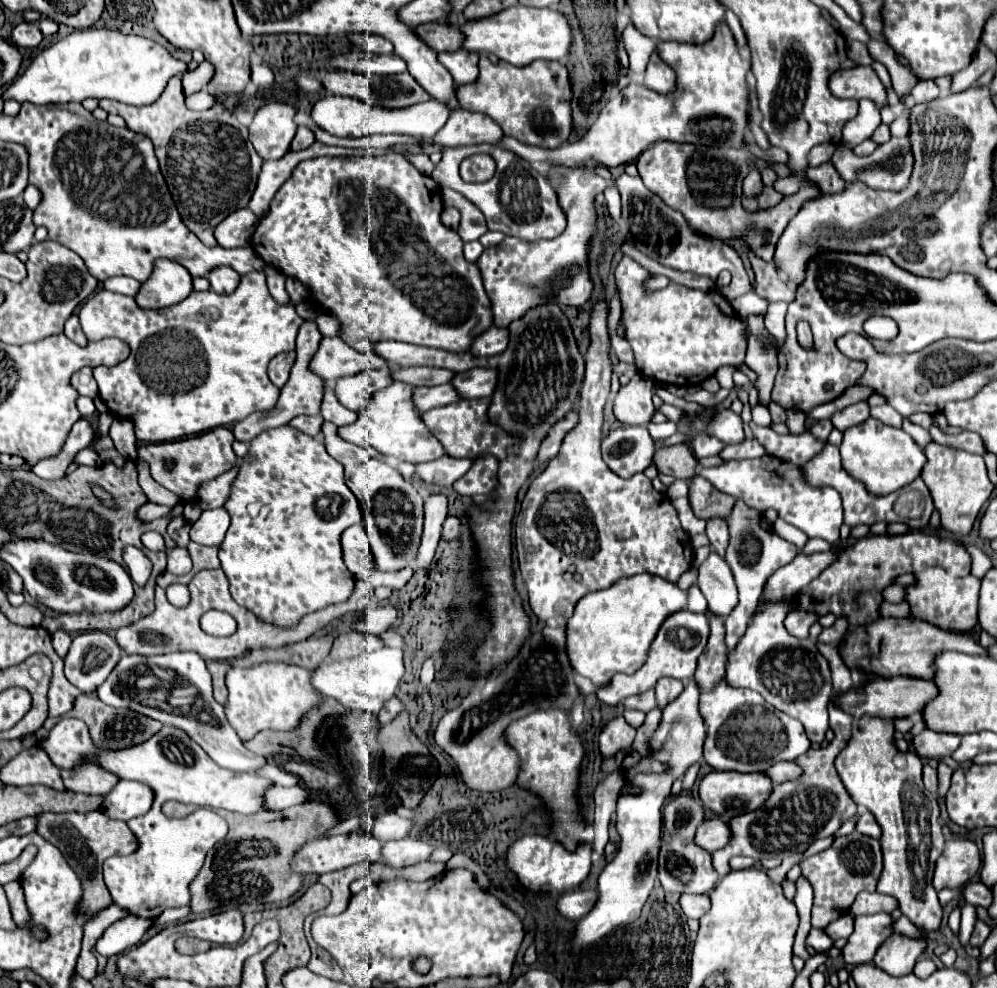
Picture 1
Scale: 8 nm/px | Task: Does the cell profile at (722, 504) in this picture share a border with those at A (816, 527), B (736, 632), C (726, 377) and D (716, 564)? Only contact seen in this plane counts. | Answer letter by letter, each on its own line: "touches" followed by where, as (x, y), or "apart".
A: touches (716, 487)
B: touches (732, 509)
C: apart
D: apart

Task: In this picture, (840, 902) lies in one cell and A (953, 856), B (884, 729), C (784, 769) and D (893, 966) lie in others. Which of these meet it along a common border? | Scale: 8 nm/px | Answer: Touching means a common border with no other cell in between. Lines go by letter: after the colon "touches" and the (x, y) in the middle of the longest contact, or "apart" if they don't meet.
A: apart
B: touches (882, 864)
C: apart
D: apart

